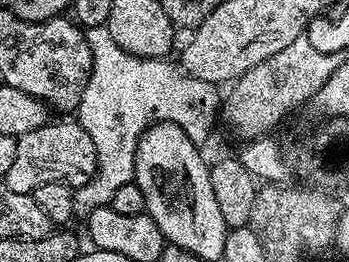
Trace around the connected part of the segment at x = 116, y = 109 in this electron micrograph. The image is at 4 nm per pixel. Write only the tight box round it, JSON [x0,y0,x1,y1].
[74,25,222,219]

